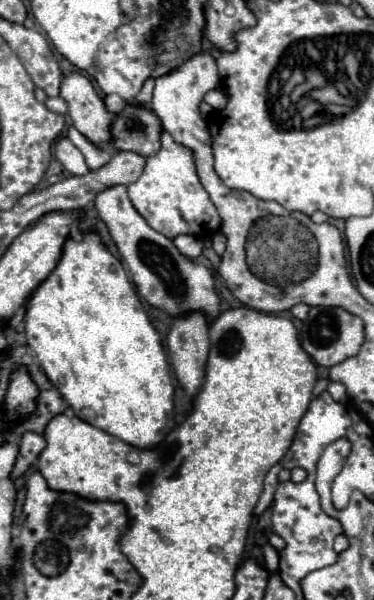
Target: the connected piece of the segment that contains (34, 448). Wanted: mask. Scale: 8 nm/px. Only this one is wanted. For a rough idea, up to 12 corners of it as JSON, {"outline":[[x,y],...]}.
{"outline":[[26,432],[20,440],[20,454],[40,454],[46,448],[44,436]]}

